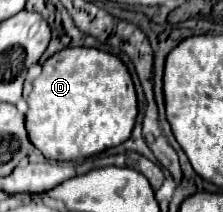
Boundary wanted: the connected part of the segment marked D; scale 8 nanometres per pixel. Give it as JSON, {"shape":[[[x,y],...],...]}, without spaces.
{"shape":[[[66,47],[46,59],[26,101],[28,137],[46,159],[54,161],[82,161],[124,143],[138,115],[137,94],[126,65],[94,47]]]}

